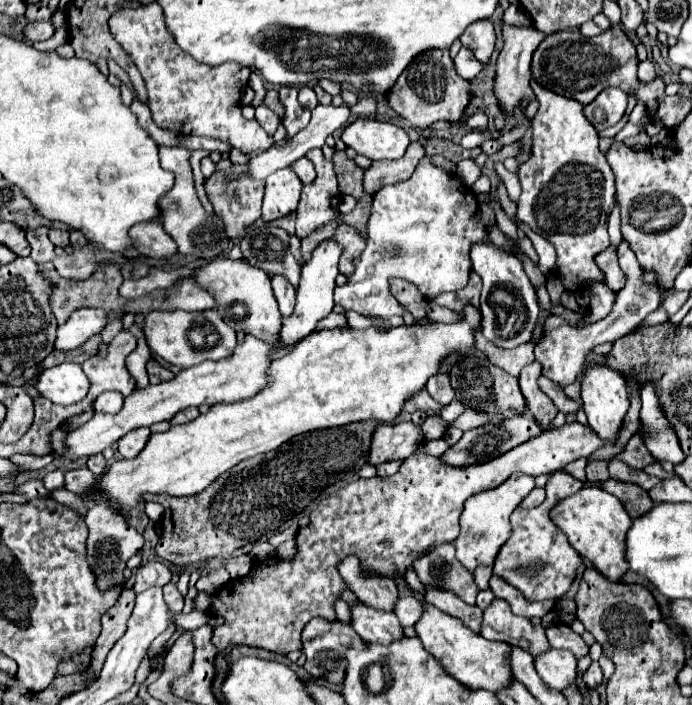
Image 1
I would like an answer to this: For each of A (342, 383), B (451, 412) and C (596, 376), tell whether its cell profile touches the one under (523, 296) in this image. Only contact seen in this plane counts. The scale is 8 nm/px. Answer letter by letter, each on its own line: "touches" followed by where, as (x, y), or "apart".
A: touches (481, 317)
B: apart
C: apart

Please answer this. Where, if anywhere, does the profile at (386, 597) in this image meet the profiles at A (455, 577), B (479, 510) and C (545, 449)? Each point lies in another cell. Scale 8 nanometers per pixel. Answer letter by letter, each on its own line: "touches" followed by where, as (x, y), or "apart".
A: apart
B: apart
C: touches (364, 570)

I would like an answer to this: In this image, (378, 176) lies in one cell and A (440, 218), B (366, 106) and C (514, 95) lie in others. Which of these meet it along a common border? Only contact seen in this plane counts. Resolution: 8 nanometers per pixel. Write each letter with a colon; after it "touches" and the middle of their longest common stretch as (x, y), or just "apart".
A: touches (400, 181)
B: apart
C: apart

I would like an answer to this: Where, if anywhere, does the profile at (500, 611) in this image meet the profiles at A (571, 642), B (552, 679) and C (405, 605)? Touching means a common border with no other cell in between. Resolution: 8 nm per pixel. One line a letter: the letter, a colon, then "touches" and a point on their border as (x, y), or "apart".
A: touches (547, 638)
B: touches (542, 653)
C: apart

